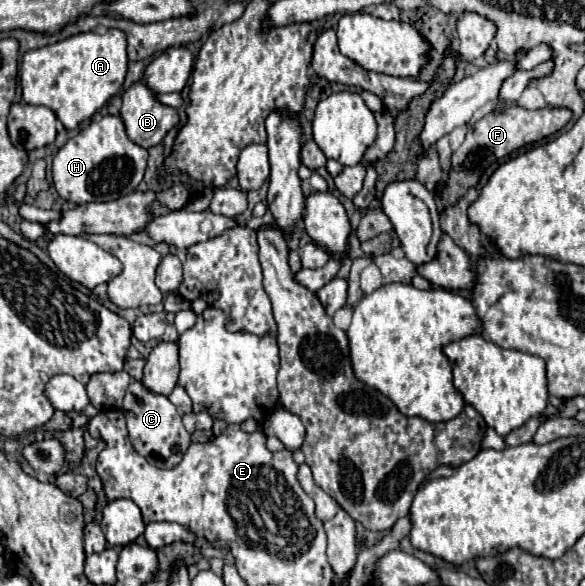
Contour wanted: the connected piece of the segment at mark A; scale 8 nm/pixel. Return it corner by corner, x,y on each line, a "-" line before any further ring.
106,30
106,34
86,32
70,36
62,42
30,50
22,56
20,64
20,84
22,98
26,104
46,106
54,110
58,120
68,128
76,128
80,122
92,118
110,96
114,96
122,84
128,70
126,58
126,38
122,30

